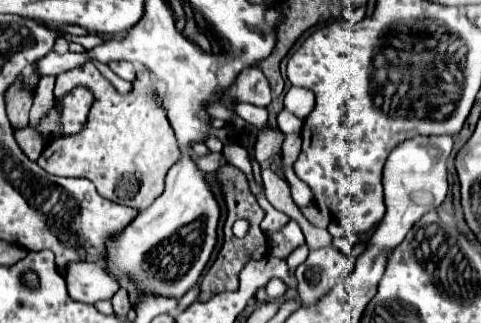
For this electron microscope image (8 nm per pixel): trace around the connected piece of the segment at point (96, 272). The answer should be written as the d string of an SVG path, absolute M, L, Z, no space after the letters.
M90 262L70 264L70 278L66 278L66 284L70 296L86 304L110 300L120 288L118 282L110 274L106 274L106 270Z

